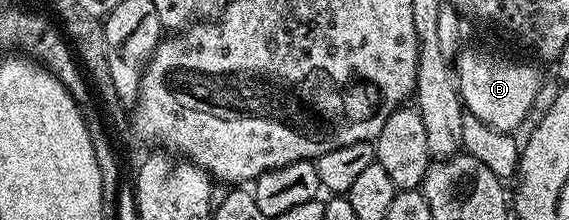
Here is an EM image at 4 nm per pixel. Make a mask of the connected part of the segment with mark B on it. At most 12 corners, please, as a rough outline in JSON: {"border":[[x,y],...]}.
{"border":[[463,49],[456,81],[463,107],[514,132],[542,78],[526,62]]}

